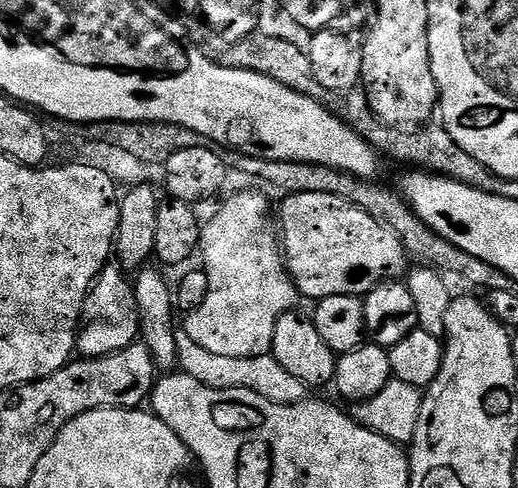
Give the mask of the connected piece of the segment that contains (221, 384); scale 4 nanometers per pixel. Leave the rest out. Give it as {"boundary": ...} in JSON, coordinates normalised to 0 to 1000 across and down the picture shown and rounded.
{"boundary":[[[359,680],[342,682],[342,721],[346,723],[344,756],[355,766],[373,770],[373,779],[388,779],[405,799],[440,799],[442,795],[473,795],[481,803],[496,803],[512,820],[544,832],[566,832],[595,814],[597,795],[573,770],[558,770],[550,754],[531,736],[529,725],[467,734],[465,730],[419,730],[411,721],[396,721],[388,705],[380,705]]]}

